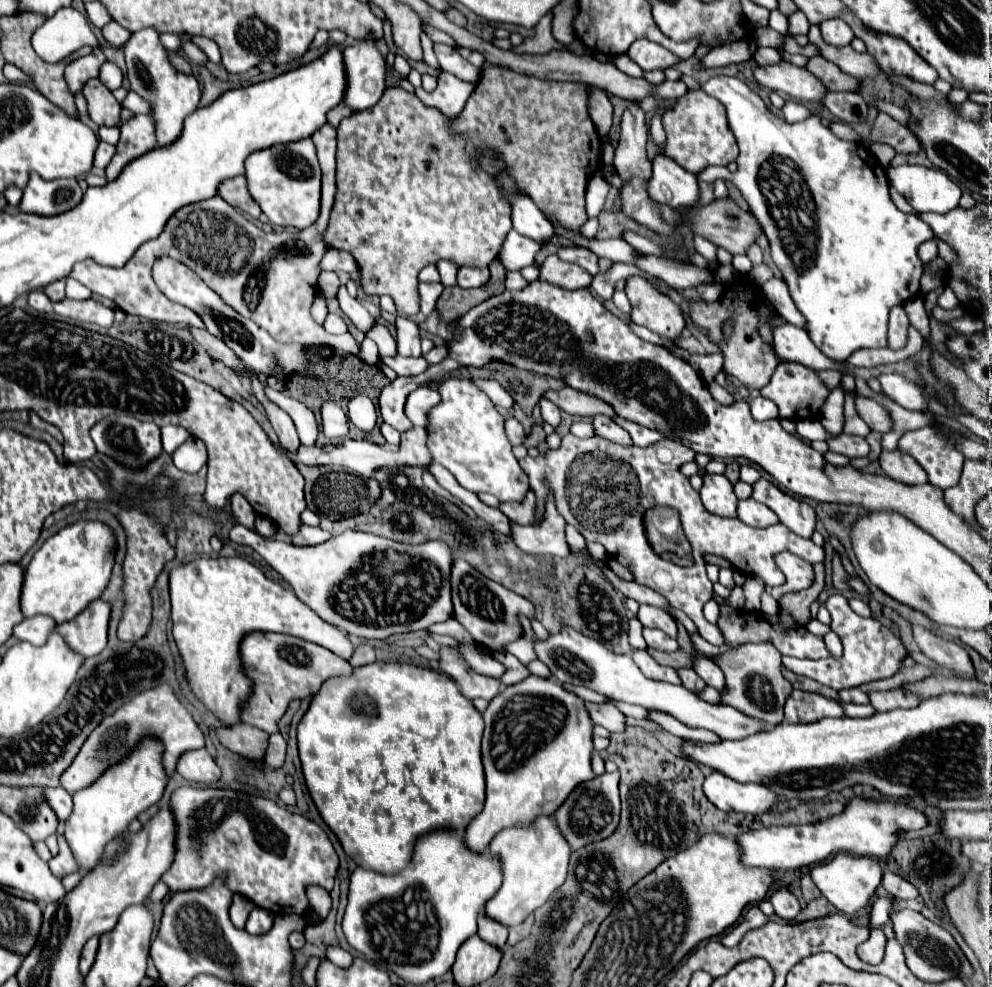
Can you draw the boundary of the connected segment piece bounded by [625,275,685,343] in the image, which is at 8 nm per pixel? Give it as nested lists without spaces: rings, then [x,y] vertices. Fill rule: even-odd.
[[[639,275],[627,279],[625,293],[631,301],[631,319],[647,327],[669,343],[677,343],[685,329],[685,319],[679,305],[659,293],[649,281]]]

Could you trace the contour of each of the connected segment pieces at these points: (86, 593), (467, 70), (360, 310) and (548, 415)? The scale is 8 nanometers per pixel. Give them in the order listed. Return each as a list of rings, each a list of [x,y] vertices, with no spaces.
[[[79,521],[63,527],[49,537],[33,555],[25,569],[21,589],[21,611],[25,617],[49,615],[57,623],[71,621],[91,601],[99,599],[111,577],[115,539],[107,525],[97,521]]]
[[[437,43],[433,49],[435,49],[437,61],[439,61],[439,65],[441,65],[443,71],[451,71],[459,79],[465,79],[465,81],[477,81],[479,79],[481,69],[475,67],[475,65],[471,65],[467,59],[463,59],[453,47]]]
[[[345,285],[339,287],[337,301],[339,301],[343,313],[357,325],[357,329],[361,329],[361,331],[365,333],[365,331],[373,325],[373,317],[367,313],[367,309],[365,309],[357,299],[353,299],[353,297],[347,293]]]
[[[541,397],[541,401],[539,401],[539,405],[541,405],[541,415],[543,415],[543,421],[547,421],[549,425],[553,425],[553,427],[557,427],[559,425],[559,407],[553,403],[553,401],[549,401],[547,397]]]

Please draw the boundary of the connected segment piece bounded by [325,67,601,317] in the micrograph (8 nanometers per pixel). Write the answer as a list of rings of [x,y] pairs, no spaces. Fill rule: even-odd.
[[[487,67],[487,69],[483,69],[475,91],[467,99],[463,113],[457,119],[449,119],[449,117],[443,117],[443,113],[439,113],[439,109],[431,109],[431,107],[423,105],[423,101],[419,101],[419,97],[415,97],[415,93],[407,93],[401,87],[387,87],[383,97],[377,101],[377,105],[373,105],[367,111],[355,111],[351,117],[343,119],[341,125],[337,127],[337,133],[339,133],[337,195],[335,195],[335,205],[333,205],[333,211],[331,211],[329,227],[327,227],[327,233],[325,233],[327,245],[333,247],[333,249],[345,249],[345,251],[353,253],[353,257],[355,257],[355,261],[361,269],[361,275],[363,275],[361,285],[369,295],[379,295],[379,297],[389,295],[389,297],[393,297],[399,315],[415,317],[420,311],[417,273],[423,267],[433,265],[439,259],[455,261],[455,265],[459,265],[459,267],[461,265],[487,267],[497,257],[503,237],[511,231],[511,203],[507,201],[507,197],[502,196],[500,187],[511,192],[514,189],[520,189],[522,193],[527,193],[527,197],[531,197],[535,201],[535,205],[539,205],[539,209],[547,217],[555,217],[561,227],[565,227],[573,233],[579,233],[581,225],[587,221],[587,211],[585,211],[587,181],[591,179],[591,175],[595,171],[601,169],[601,139],[599,139],[599,133],[597,133],[597,129],[595,129],[595,125],[589,117],[589,109],[587,109],[589,107],[589,91],[591,91],[591,87],[587,87],[585,83],[541,81],[541,79],[535,79],[535,77],[515,73],[507,67]],[[479,149],[495,149],[495,153],[499,153],[499,157],[503,157],[507,167],[497,180],[491,178],[487,173],[481,173],[479,155],[477,155]],[[471,157],[475,157],[475,161],[477,161],[475,165],[469,165]]]

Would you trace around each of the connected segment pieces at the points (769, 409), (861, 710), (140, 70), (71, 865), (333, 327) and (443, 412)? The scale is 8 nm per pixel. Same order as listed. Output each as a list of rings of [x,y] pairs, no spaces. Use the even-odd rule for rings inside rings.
[[[757,397],[751,401],[751,415],[757,421],[767,421],[767,419],[777,419],[779,409],[775,409],[775,403],[771,399],[765,397]]]
[[[845,705],[847,717],[871,717],[875,715],[875,709],[871,705]]]
[[[141,29],[139,33],[133,33],[127,45],[123,47],[123,51],[125,51],[127,69],[129,69],[127,77],[131,81],[131,91],[149,99],[153,105],[157,145],[173,143],[175,137],[181,135],[183,119],[197,109],[197,103],[201,99],[197,79],[193,75],[185,75],[177,71],[171,65],[171,61],[167,59],[167,49],[163,47],[159,33],[155,33],[155,29]]]
[[[59,835],[59,855],[49,861],[49,867],[51,867],[53,875],[59,877],[59,879],[63,879],[65,875],[77,871],[77,863],[75,863],[73,853],[71,853],[67,841],[63,839],[63,835]]]
[[[329,313],[329,317],[325,319],[323,327],[325,327],[329,333],[347,333],[345,321],[343,321],[339,315],[335,315],[335,313]]]
[[[445,379],[439,385],[441,403],[429,411],[427,447],[437,463],[447,467],[469,491],[493,493],[499,501],[521,501],[529,489],[529,479],[511,453],[505,437],[503,417],[491,399],[469,379]]]

